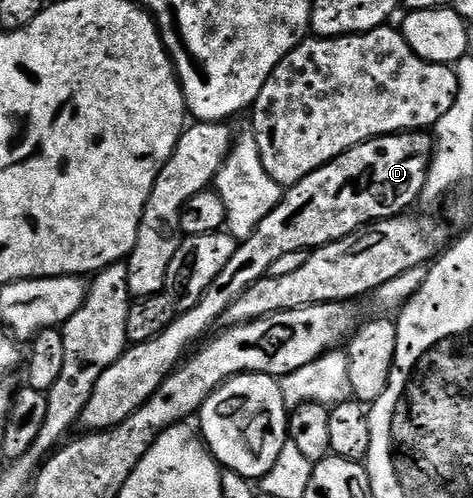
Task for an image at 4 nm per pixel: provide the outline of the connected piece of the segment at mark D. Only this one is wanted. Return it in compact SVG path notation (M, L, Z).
M425 131L376 137L367 143L359 143L359 147L351 147L351 151L339 155L339 159L319 167L319 171L311 171L307 179L288 186L275 211L255 227L255 235L238 244L235 255L231 255L231 263L219 271L203 299L199 299L195 307L178 312L171 327L155 335L155 339L129 345L125 354L99 375L99 383L95 383L95 391L91 391L91 399L87 399L87 407L81 412L80 428L83 427L85 433L98 433L113 429L123 423L123 419L135 415L135 411L159 391L173 370L186 360L190 350L214 332L213 324L216 326L220 322L223 311L227 311L227 307L231 307L231 303L235 303L235 299L254 283L269 276L271 263L283 255L330 245L374 221L399 217L412 210L409 208L421 201L434 148L434 138Z

